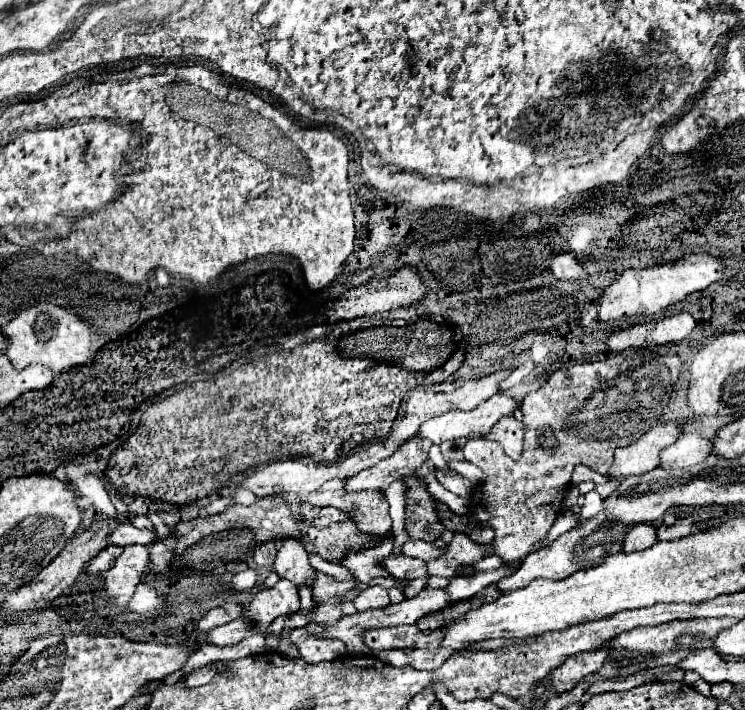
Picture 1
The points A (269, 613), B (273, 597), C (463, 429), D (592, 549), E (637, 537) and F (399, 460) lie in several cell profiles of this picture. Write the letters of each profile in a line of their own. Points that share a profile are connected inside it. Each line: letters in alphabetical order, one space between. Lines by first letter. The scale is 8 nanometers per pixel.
A B
C
D
E
F

